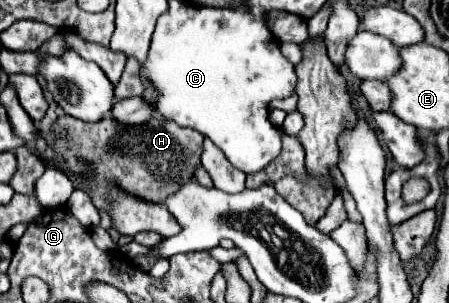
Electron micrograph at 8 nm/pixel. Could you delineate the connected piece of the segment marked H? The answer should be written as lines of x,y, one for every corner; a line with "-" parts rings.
60,116
54,124
54,134
58,142
58,156
46,146
42,136
38,136
38,150
46,158
54,160
60,168
74,170
84,176
88,188
92,190
94,206
98,210
108,210
104,192
108,184
116,184
122,190
146,198
148,202
164,202
164,198
180,188
180,184
190,178
200,164
202,140
204,136
190,128
180,128
176,122
152,116
140,126
120,126
112,118
100,122
82,122
72,116

